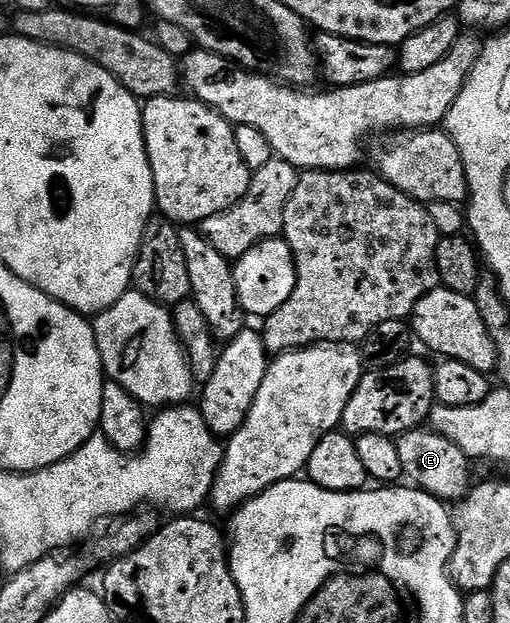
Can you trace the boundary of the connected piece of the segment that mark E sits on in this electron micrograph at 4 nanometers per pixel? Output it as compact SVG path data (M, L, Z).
M420 426L412 432L403 433L398 437L397 443L404 477L414 487L444 502L458 502L467 495L473 484L473 479L471 480L473 464L456 444L449 442L449 438L445 438L430 427Z

